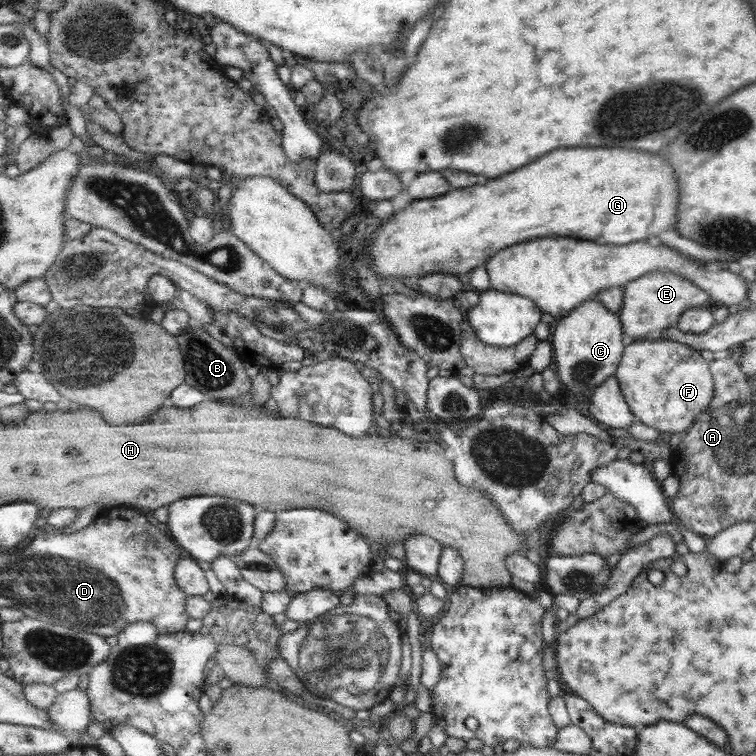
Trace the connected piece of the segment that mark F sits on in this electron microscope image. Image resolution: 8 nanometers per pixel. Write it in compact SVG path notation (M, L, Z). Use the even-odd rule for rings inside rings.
M634 340L626 346L622 362L615 376L622 386L623 396L629 403L631 412L646 426L651 426L663 436L683 434L694 424L698 413L707 409L714 396L713 375L707 370L707 362L699 356L700 352L692 350L683 343L671 340Z

